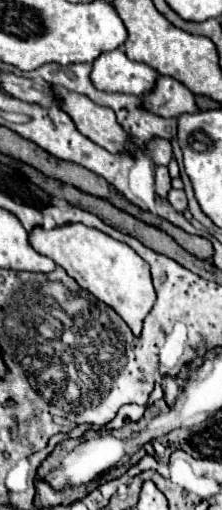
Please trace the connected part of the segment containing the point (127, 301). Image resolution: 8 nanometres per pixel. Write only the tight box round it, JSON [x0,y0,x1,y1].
[29,224,155,336]

